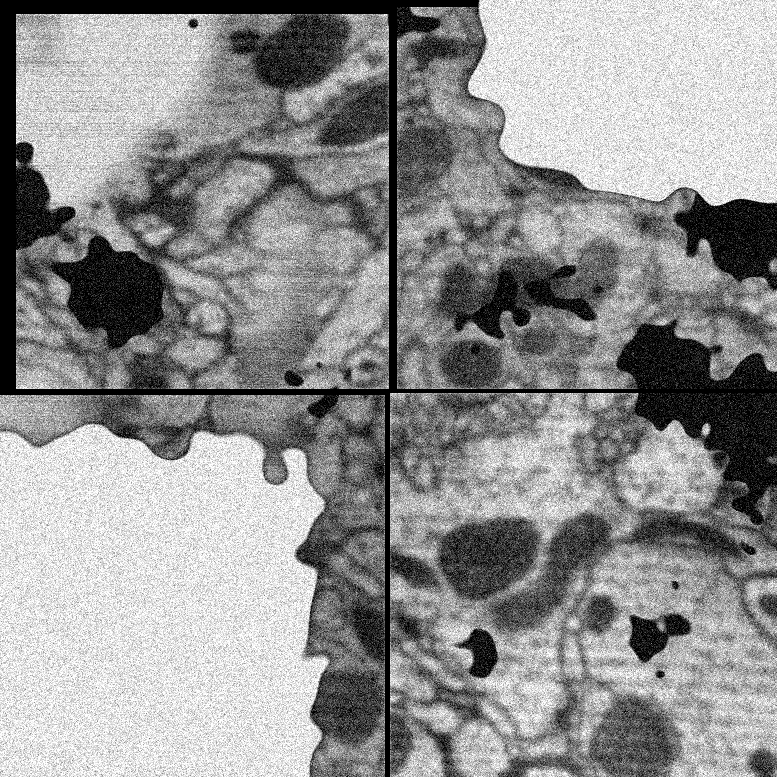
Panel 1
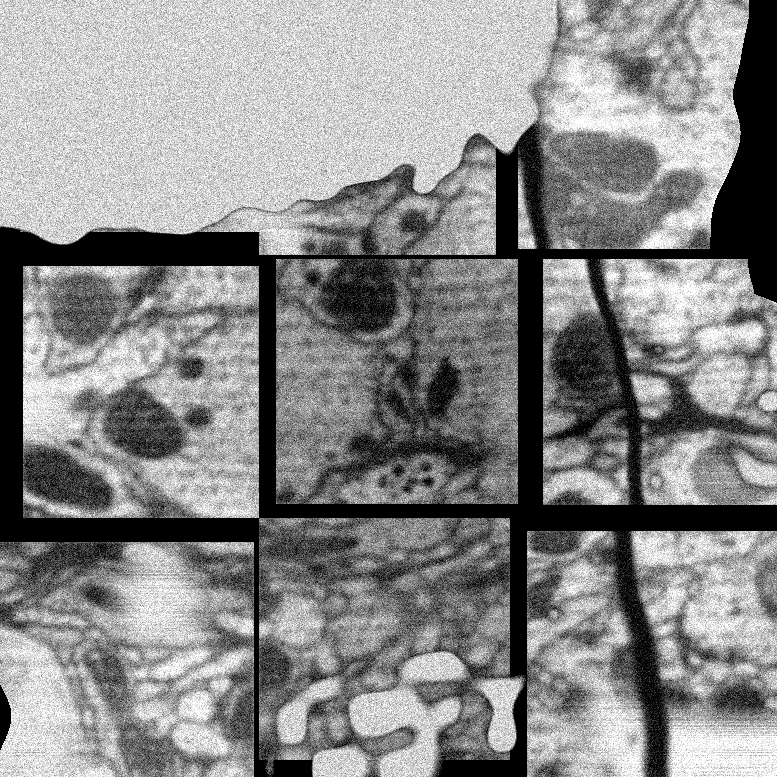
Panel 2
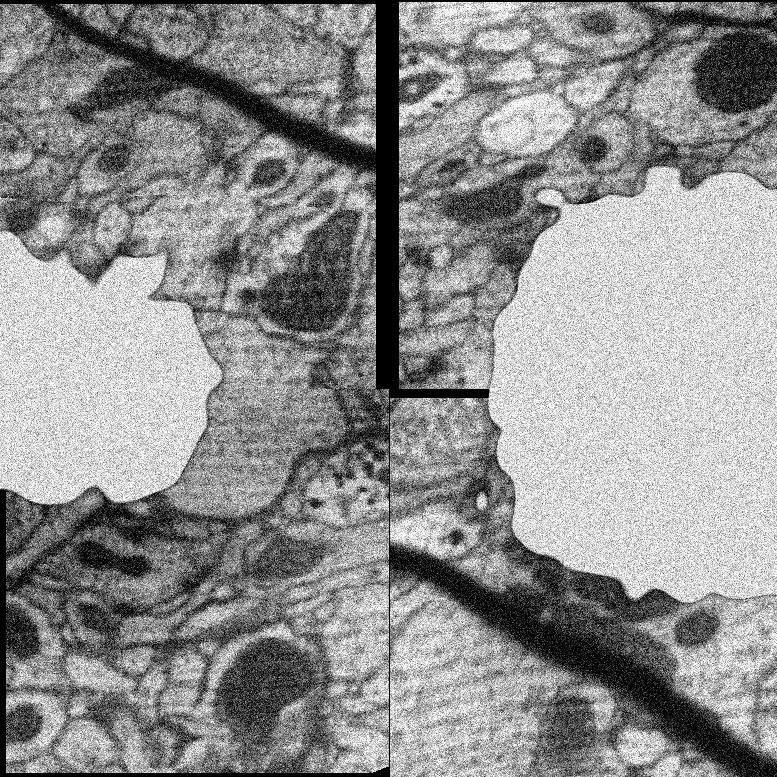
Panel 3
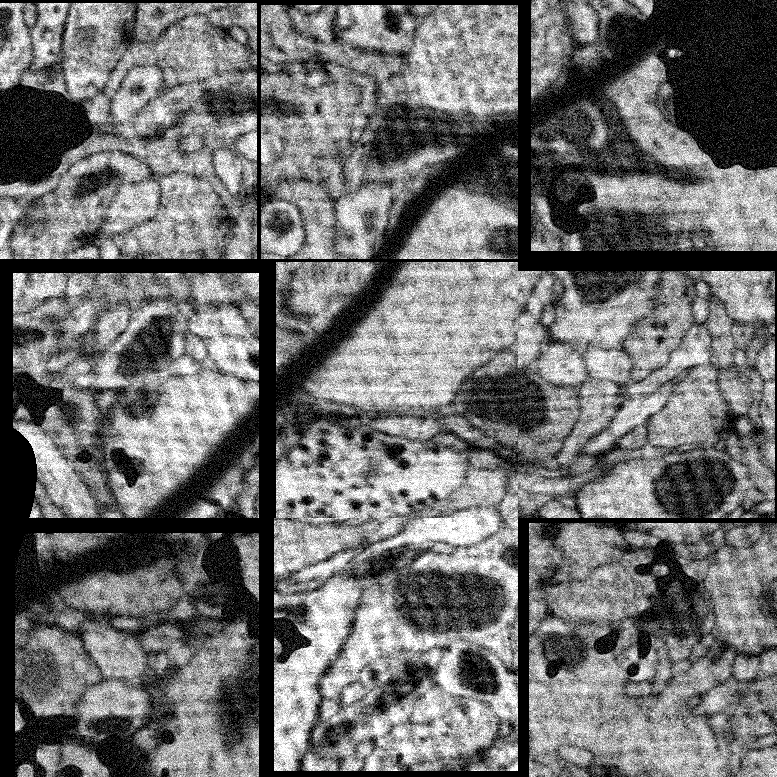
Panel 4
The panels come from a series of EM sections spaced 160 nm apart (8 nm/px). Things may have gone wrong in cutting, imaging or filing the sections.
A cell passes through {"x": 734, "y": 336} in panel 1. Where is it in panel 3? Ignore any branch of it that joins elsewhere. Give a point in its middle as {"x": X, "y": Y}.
{"x": 429, "y": 342}

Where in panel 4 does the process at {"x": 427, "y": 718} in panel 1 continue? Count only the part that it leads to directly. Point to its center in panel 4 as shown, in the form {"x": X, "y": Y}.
{"x": 600, "y": 364}

